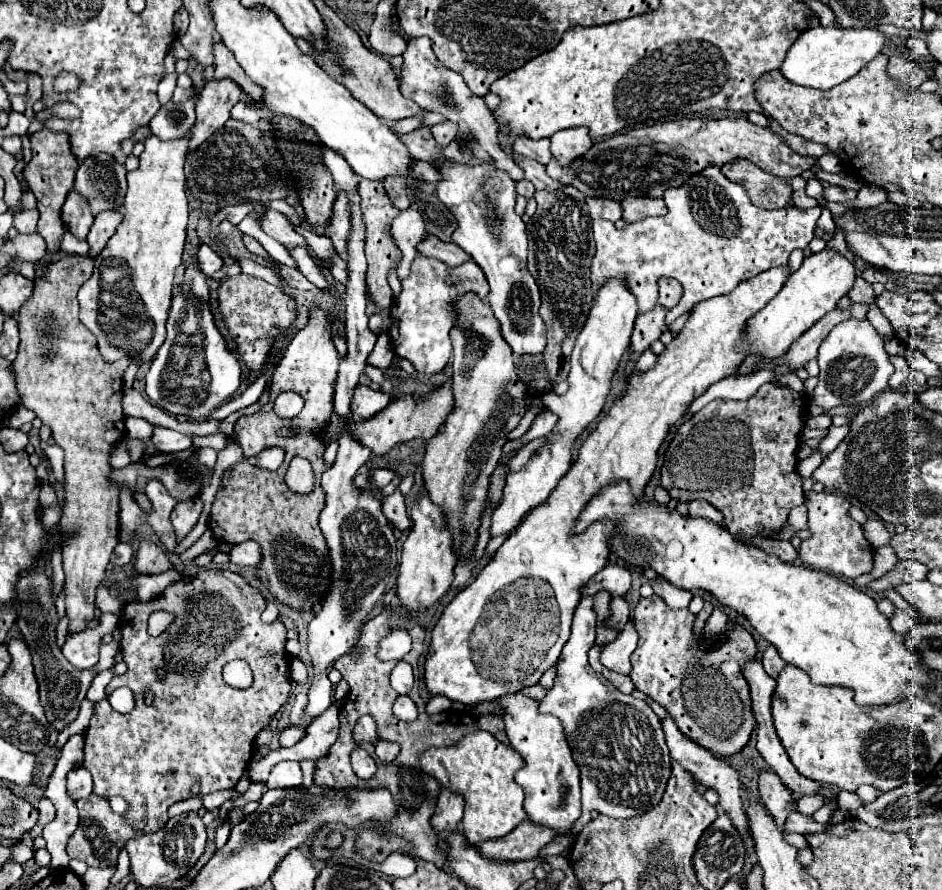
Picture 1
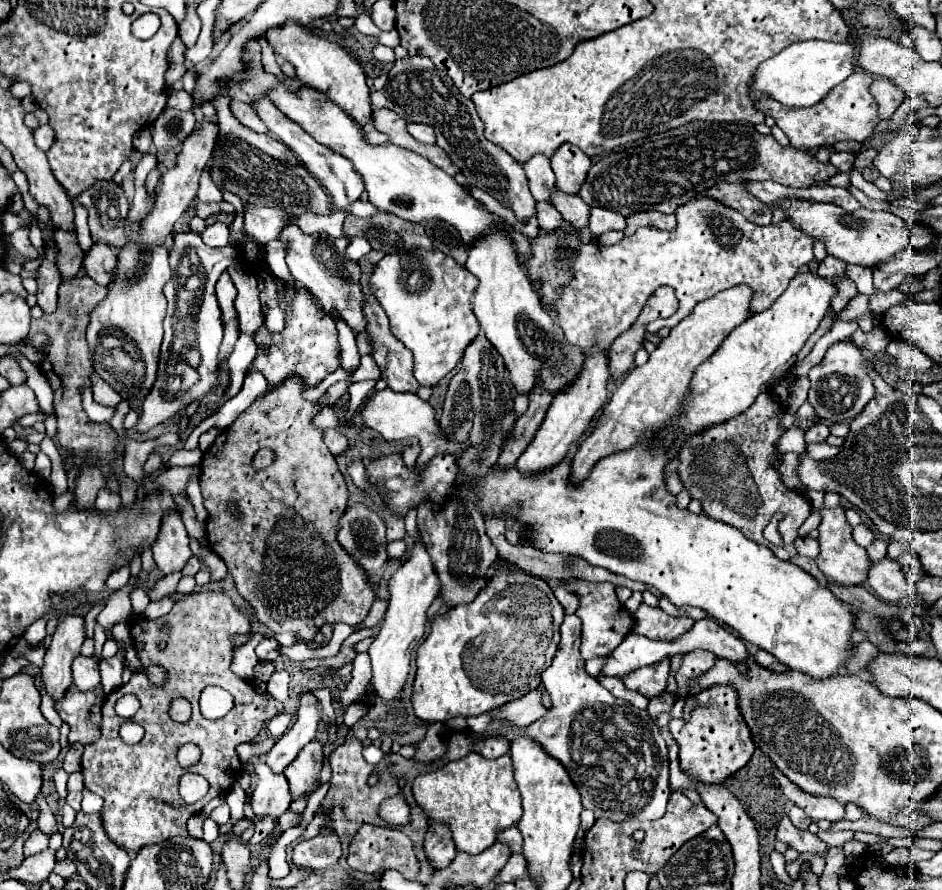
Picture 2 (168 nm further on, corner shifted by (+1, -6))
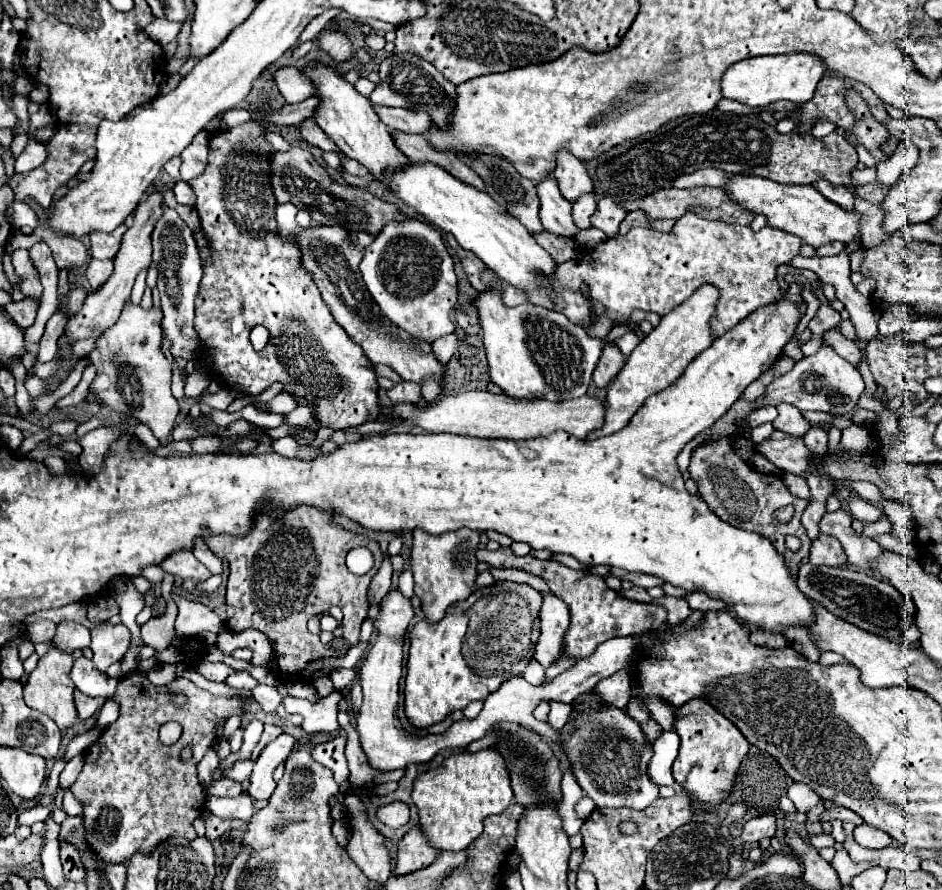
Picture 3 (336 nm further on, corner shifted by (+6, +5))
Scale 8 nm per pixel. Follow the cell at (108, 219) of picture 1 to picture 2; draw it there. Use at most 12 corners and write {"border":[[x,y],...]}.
{"border":[[94,244],[84,272],[100,286],[114,280],[116,252]]}

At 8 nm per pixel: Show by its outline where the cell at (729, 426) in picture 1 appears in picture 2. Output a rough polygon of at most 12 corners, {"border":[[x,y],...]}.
{"border":[[768,392],[688,438],[678,474],[704,514],[784,548],[812,506],[776,472],[782,406]]}

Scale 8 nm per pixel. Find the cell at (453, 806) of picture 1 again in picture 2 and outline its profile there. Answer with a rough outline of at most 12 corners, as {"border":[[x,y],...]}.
{"border":[[430,822],[424,854],[434,870],[454,860],[448,826]]}

